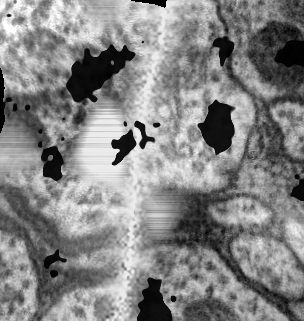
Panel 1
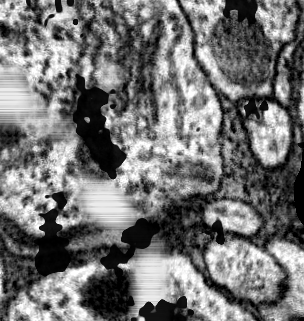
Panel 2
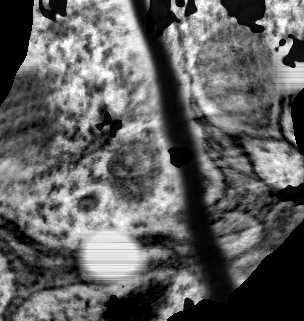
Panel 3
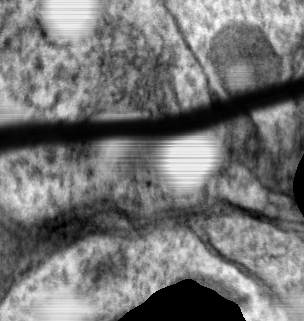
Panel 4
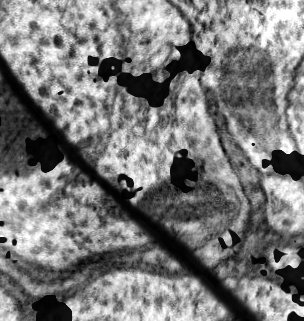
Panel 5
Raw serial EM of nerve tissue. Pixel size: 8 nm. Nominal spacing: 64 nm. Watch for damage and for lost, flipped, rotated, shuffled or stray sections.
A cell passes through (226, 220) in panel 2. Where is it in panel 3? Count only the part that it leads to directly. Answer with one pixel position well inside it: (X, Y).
(227, 230)

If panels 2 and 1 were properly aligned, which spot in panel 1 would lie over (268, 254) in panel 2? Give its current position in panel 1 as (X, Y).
(302, 258)

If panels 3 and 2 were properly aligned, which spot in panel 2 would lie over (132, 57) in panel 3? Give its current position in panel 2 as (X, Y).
(81, 54)

